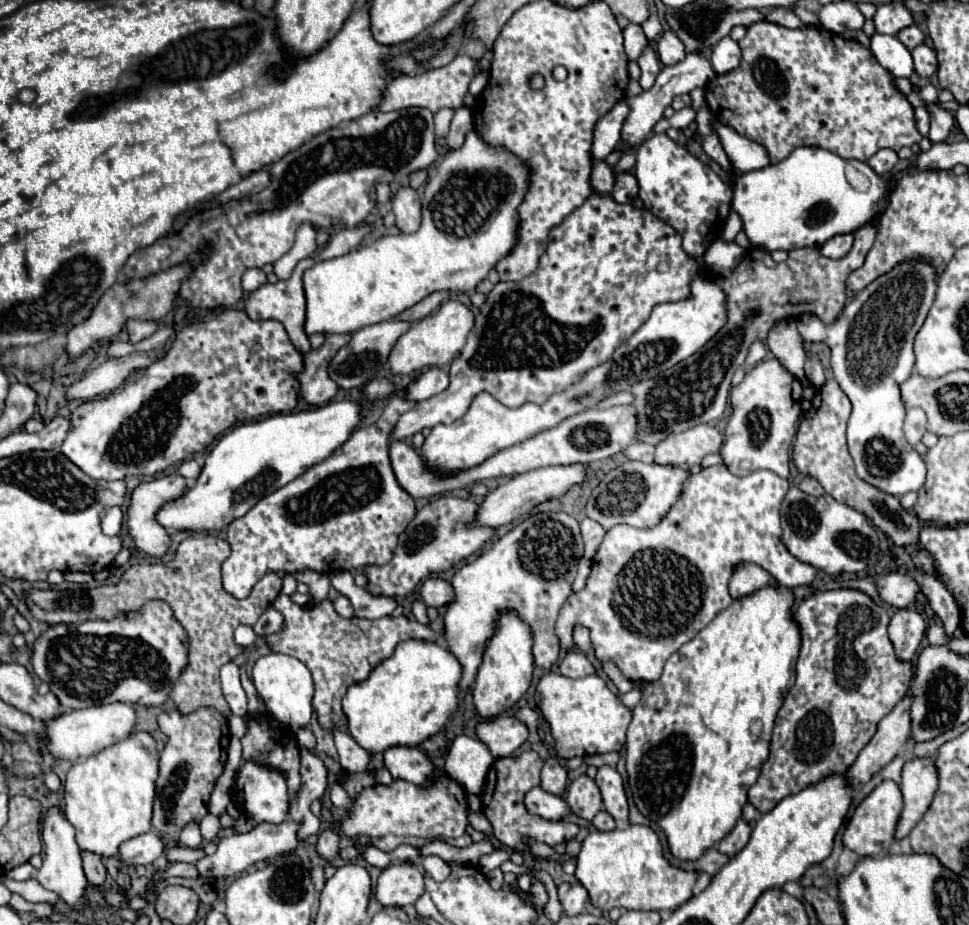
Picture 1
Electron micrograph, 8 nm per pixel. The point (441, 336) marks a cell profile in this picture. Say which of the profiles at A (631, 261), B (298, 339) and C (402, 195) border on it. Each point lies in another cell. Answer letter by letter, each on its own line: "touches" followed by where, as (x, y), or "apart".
A: touches (464, 343)
B: apart
C: apart

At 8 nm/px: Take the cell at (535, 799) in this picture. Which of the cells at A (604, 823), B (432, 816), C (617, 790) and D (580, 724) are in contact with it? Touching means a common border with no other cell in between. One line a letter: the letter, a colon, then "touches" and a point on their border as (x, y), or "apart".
A: apart
B: apart
C: apart
D: apart

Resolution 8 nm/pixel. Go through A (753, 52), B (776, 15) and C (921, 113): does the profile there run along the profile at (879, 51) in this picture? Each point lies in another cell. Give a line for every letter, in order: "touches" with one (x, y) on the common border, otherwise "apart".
A: touches (880, 64)
B: apart
C: apart

